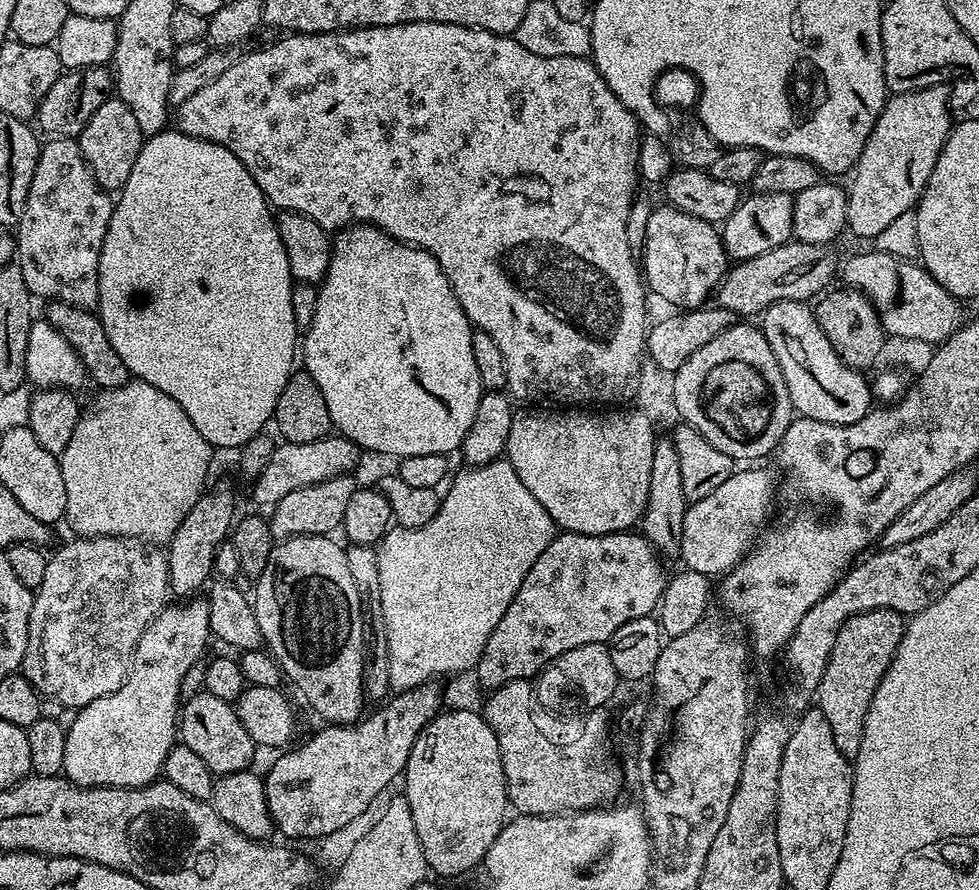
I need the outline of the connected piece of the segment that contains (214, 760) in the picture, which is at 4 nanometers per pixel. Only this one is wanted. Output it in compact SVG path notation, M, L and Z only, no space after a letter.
M200 691L197 696L183 701L178 717L178 736L216 776L225 776L251 769L252 759L258 753L258 746L246 734L246 726L238 718L235 707L214 694Z

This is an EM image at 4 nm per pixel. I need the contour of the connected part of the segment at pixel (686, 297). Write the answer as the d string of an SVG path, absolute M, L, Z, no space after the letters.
M671 206L653 207L650 214L650 222L646 222L646 238L642 249L642 276L647 287L652 288L676 310L699 308L705 303L704 300L713 295L719 288L721 280L727 274L730 267L730 257L724 248L721 233L710 223L697 216L691 216Z

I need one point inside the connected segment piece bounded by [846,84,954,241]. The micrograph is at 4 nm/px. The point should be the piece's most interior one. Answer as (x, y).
(890, 175)

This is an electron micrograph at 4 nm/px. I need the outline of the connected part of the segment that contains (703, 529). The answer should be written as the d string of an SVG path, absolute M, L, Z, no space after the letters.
M760 466L745 467L748 468L745 472L733 471L732 476L714 490L714 494L706 494L706 498L689 503L682 522L679 554L679 559L684 560L684 568L709 578L718 578L729 572L748 551L772 504L772 476L766 469L756 467Z

